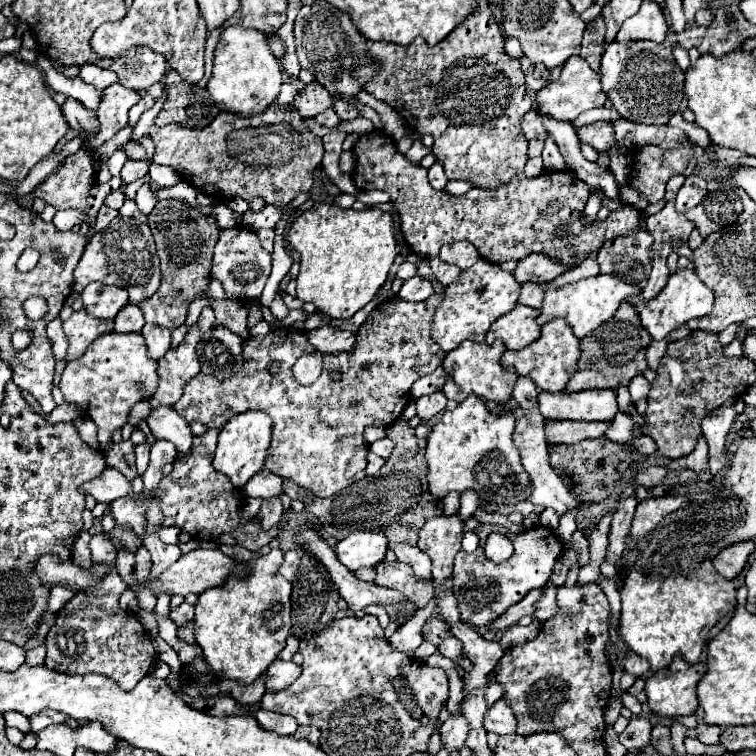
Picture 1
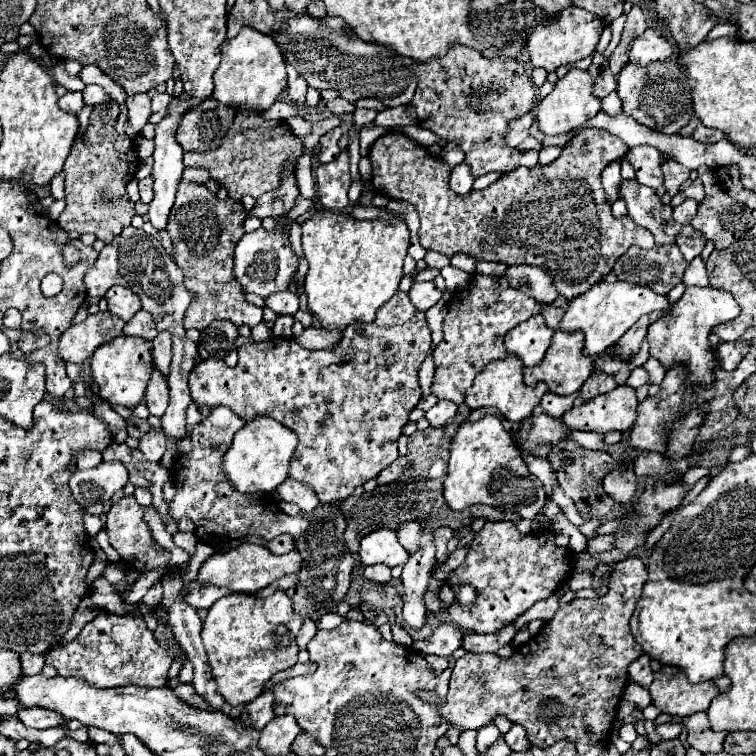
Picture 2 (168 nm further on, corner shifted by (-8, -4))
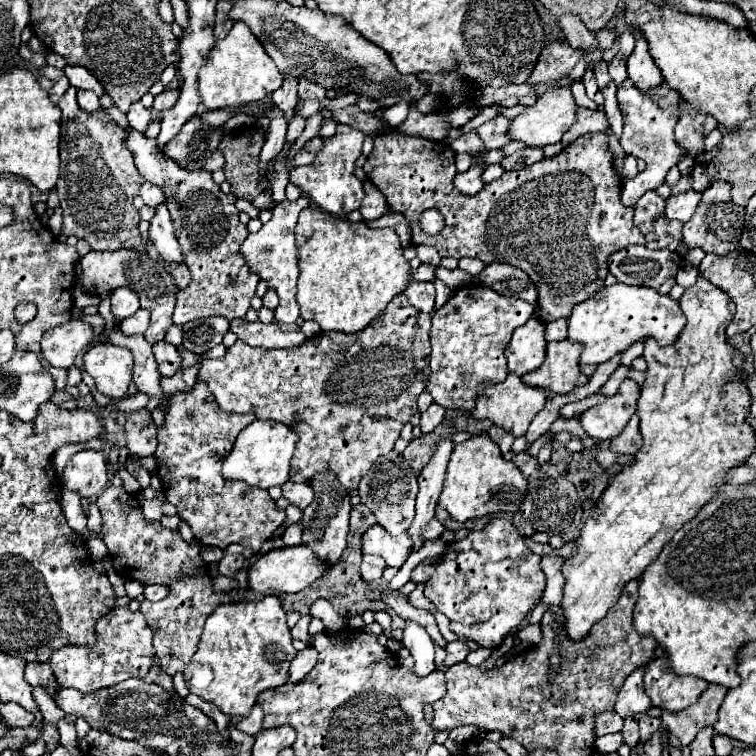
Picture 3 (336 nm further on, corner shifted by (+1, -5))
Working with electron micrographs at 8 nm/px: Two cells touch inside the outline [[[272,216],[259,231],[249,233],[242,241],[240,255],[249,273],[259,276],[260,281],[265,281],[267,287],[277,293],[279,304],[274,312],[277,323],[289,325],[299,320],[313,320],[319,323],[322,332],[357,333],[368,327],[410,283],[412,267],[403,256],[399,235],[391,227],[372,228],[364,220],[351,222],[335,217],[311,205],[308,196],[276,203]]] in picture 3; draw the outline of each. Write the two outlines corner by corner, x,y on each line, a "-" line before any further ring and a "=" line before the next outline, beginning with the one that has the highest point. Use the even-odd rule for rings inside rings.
308,196
299,197
296,201
285,199
282,203
276,203
273,217
262,225
259,231
249,233
240,245
240,255
245,259
249,273
259,276
260,281
265,281
267,287
277,293
279,304
274,312
275,321
285,325
296,324
296,321
301,320
300,305
296,300
296,285
300,269
294,230
301,210
310,205
=
310,205
298,215
294,234
299,259
300,275
296,285
296,300
300,305
300,318
319,323
322,332
342,331
357,333
368,327
386,309
386,305
399,293
404,293
410,283
412,267
403,256
399,235
391,227
372,228
364,220
351,222
335,217

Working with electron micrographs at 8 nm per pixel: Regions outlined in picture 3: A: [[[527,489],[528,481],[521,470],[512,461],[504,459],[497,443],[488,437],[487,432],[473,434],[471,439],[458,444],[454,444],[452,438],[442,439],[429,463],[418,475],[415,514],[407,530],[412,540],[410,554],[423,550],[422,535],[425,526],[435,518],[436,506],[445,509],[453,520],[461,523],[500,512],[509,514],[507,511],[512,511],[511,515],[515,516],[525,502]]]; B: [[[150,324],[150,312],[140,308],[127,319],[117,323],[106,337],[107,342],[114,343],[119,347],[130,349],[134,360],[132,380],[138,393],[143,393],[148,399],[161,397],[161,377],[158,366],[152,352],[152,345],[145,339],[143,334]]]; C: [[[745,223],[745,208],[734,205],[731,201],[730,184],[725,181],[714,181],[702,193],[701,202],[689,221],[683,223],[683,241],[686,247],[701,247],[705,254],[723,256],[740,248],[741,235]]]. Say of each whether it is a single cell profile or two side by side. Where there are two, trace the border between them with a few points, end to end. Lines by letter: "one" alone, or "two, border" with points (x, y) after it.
A: two, border (454, 444), (445, 465), (442, 488), (437, 500), (438, 505)
B: two, border (117, 327), (123, 334), (142, 334)
C: one

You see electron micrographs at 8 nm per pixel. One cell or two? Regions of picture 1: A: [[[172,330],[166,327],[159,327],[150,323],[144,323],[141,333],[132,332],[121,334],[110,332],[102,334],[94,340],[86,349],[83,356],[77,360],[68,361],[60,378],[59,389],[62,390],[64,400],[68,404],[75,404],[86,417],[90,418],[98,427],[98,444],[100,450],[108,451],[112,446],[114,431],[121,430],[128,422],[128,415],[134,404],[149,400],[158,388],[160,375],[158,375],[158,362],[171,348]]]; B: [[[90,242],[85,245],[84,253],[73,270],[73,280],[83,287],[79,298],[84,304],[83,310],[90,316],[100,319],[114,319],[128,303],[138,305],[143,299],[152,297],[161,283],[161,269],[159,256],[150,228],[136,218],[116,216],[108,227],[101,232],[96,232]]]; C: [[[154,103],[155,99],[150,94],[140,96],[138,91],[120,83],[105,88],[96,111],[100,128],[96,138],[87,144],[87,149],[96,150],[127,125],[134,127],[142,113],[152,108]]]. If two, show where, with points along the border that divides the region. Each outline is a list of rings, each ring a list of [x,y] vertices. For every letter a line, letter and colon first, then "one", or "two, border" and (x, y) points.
A: two, border (141, 333), (147, 353), (156, 360)
B: two, border (84, 286), (94, 281), (119, 285), (127, 292), (129, 302)
C: two, border (141, 96), (128, 110), (128, 124)

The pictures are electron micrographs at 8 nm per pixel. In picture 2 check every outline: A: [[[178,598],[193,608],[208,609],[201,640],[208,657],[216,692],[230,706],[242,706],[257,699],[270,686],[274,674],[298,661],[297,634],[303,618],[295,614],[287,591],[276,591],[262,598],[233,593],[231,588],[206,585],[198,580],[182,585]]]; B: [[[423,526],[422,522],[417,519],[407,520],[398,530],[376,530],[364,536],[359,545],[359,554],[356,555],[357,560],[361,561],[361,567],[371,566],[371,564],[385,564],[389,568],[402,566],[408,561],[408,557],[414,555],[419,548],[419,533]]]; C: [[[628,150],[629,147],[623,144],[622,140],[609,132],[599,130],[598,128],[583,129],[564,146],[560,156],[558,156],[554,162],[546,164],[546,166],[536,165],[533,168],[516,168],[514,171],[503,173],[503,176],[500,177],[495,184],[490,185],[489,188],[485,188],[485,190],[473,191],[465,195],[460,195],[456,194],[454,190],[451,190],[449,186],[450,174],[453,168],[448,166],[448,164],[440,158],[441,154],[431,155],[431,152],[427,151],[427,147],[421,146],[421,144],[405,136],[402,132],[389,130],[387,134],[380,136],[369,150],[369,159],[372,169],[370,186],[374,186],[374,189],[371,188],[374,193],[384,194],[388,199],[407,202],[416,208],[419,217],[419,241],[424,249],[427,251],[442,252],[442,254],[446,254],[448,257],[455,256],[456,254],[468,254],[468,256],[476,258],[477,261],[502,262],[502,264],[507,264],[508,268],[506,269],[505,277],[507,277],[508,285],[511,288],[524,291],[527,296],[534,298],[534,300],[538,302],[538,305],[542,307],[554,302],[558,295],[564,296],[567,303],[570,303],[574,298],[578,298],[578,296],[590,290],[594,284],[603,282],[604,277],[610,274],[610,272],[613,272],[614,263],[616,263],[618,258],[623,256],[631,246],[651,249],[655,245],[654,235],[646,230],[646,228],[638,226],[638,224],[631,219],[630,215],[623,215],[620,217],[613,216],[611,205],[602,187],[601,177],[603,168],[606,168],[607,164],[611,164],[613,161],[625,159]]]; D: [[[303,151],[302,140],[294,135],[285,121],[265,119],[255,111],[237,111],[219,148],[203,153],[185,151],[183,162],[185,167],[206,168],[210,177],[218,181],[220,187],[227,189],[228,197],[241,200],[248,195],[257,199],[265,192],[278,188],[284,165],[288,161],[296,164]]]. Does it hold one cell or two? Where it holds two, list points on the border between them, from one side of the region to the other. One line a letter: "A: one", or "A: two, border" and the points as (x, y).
A: two, border (232, 593), (220, 597), (209, 609)
B: two, border (395, 531), (399, 543), (410, 555)
C: two, border (508, 266), (512, 264), (528, 264), (542, 267), (551, 276), (553, 286), (559, 294)
D: one

